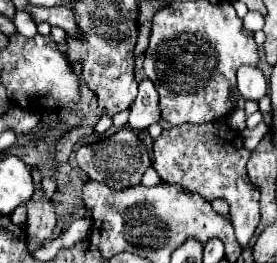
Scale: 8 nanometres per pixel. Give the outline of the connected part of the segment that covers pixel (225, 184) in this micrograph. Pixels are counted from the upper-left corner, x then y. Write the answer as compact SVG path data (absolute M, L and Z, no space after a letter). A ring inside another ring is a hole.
M224 119L212 121L208 125L172 127L162 131L162 135L152 141L152 167L160 175L162 183L180 185L188 191L200 193L206 201L214 201L216 197L226 199L230 205L230 221L242 247L248 245L260 221L260 191L246 175L248 157L250 151L244 147L242 135L230 129Z

